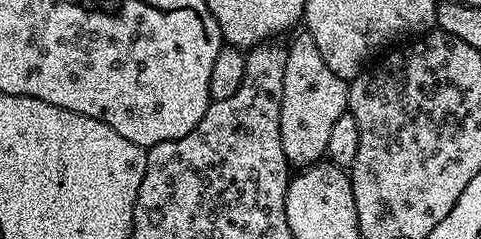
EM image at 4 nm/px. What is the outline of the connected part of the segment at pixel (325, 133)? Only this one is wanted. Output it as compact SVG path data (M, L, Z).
M301 30L297 34L298 36L293 41L288 41L287 44L287 71L283 74L283 102L281 103L281 141L283 142L283 154L289 159L290 165L308 166L318 163L325 156L327 138L331 134L331 129L335 126L335 121L339 119L339 114L343 114L349 107L349 85L343 78L339 78L339 74L331 70L331 66L327 66L327 62L323 62L323 54L319 54L319 46L315 46L315 38L311 38L309 31Z

